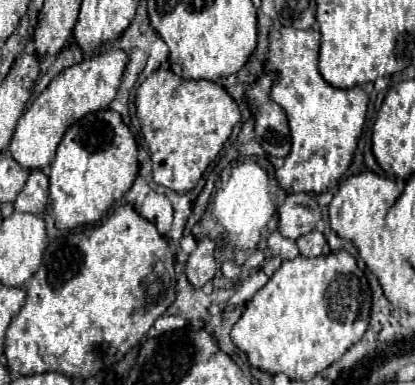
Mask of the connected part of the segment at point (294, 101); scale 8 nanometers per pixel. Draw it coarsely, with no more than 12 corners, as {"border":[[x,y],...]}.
{"border":[[280,28],[266,70],[292,148],[286,192],[322,194],[352,162],[362,88],[318,72],[318,30]]}

